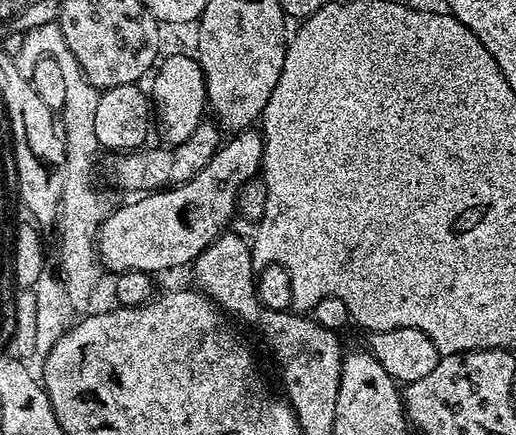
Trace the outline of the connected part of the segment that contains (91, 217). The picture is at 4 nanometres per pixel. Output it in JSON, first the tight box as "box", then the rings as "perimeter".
{"box":[16,21,112,359],"perimeter":[[[51,21],[43,24],[41,27],[32,28],[23,34],[21,38],[22,45],[20,51],[16,53],[16,57],[20,67],[26,71],[30,71],[33,65],[40,60],[41,57],[52,57],[63,73],[65,80],[66,99],[60,110],[60,125],[62,128],[62,136],[64,139],[64,150],[66,151],[66,179],[63,181],[63,203],[61,205],[61,216],[58,221],[58,230],[60,229],[60,239],[58,241],[58,271],[62,282],[43,280],[39,288],[35,290],[37,295],[37,332],[35,332],[35,353],[37,358],[43,359],[48,356],[54,345],[58,343],[61,335],[71,328],[71,319],[89,299],[92,291],[95,289],[100,275],[104,273],[99,261],[99,254],[96,250],[96,243],[101,223],[108,217],[112,211],[112,205],[109,205],[104,194],[94,191],[94,165],[96,163],[96,153],[99,154],[100,148],[97,143],[97,135],[94,130],[95,108],[98,107],[98,99],[101,92],[96,90],[92,84],[84,77],[81,71],[81,65],[78,63],[74,53],[66,47],[65,36],[62,35],[62,29],[59,22]]]}

